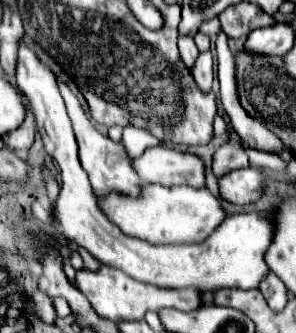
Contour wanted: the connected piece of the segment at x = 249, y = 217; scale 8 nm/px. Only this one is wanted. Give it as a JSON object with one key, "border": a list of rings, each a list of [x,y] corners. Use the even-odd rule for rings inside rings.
{"border":[[[20,42],[18,50],[18,70],[16,70],[18,88],[28,96],[34,110],[38,130],[44,142],[46,152],[50,154],[62,170],[62,188],[56,202],[54,216],[60,222],[62,234],[90,250],[94,258],[102,264],[118,268],[128,276],[164,288],[200,288],[202,292],[220,290],[220,288],[258,288],[258,284],[270,274],[270,268],[264,262],[264,254],[272,244],[276,232],[276,212],[242,212],[228,216],[204,242],[200,244],[150,244],[142,238],[124,234],[108,216],[102,212],[98,198],[92,192],[88,174],[82,170],[78,160],[78,146],[68,118],[64,100],[58,90],[54,74],[36,58],[36,54]]]}

